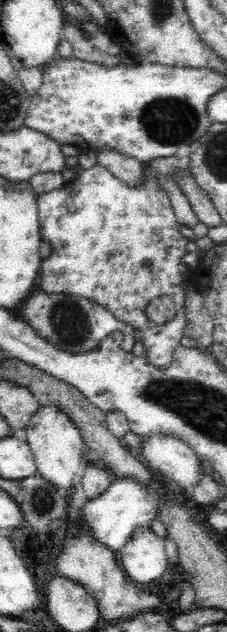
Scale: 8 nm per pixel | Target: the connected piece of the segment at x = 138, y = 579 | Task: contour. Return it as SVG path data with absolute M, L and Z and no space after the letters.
M137 528L130 540L116 552L127 577L135 583L149 583L167 569L164 538L149 528Z

